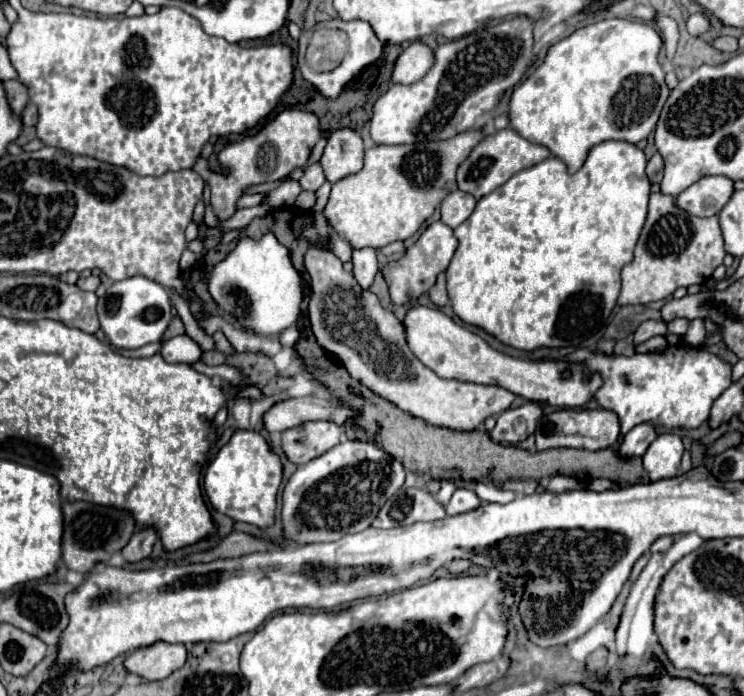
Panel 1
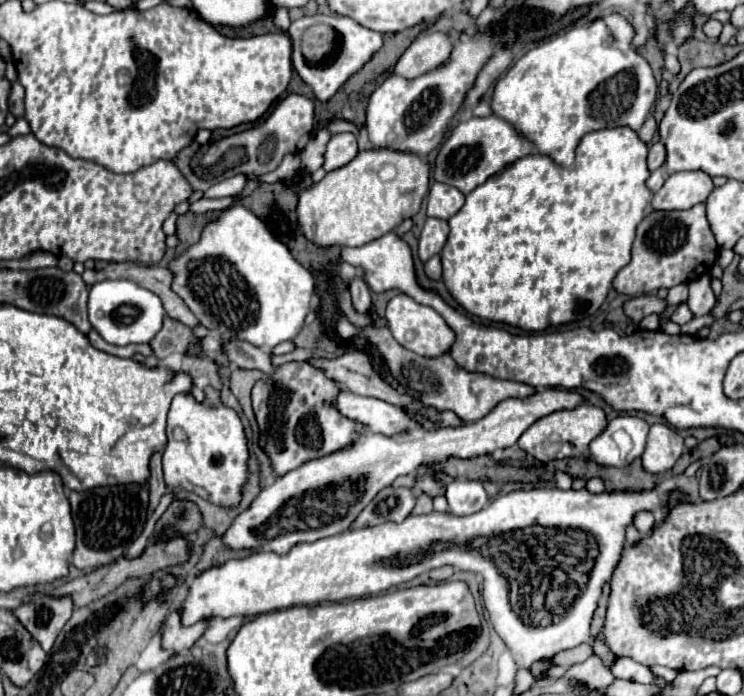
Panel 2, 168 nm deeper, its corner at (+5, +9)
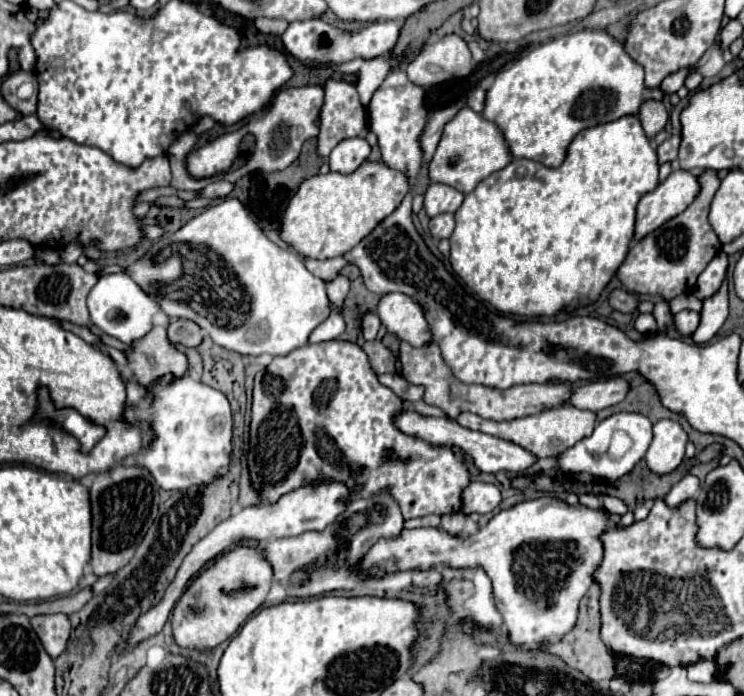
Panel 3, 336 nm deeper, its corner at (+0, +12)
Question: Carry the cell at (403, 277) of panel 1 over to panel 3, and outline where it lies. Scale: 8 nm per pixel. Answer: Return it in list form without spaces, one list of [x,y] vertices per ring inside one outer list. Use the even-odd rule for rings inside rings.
[[[440,214],[430,220],[430,232],[432,232],[434,240],[448,238],[452,234],[452,230],[454,230],[454,214]]]

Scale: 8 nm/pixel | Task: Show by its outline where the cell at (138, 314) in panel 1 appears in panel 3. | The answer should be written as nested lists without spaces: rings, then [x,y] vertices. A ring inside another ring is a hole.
[[[122,272],[98,278],[96,286],[88,294],[88,310],[90,310],[90,320],[102,332],[130,344],[150,332],[152,318],[160,308],[126,272]]]

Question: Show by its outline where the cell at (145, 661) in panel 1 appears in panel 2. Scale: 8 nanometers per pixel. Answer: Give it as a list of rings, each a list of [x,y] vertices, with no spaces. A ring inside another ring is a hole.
[[[171,613],[161,625],[161,649],[179,653],[183,649],[191,649],[193,643],[203,635],[207,621],[199,621],[191,627],[183,627],[179,613]]]

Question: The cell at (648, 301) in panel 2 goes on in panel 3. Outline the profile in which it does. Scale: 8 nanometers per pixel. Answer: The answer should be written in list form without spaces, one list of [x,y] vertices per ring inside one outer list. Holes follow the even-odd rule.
[[[616,288],[616,290],[610,290],[608,304],[618,312],[634,312],[638,306],[638,298],[634,294],[626,292],[624,288]]]

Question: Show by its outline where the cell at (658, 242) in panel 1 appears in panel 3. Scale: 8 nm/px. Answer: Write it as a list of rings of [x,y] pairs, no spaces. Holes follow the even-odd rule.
[[[718,170],[702,172],[702,186],[696,200],[676,218],[668,220],[664,226],[648,234],[642,242],[630,246],[630,252],[622,266],[618,268],[618,278],[624,288],[632,294],[652,294],[662,296],[664,300],[672,300],[680,294],[690,294],[696,286],[700,272],[708,266],[708,262],[720,252],[720,240],[708,224],[708,210],[712,196],[720,186]]]

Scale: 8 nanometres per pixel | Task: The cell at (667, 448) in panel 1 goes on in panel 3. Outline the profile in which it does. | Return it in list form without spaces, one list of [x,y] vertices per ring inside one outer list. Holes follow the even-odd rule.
[[[660,420],[654,424],[654,440],[646,452],[646,464],[656,474],[672,472],[684,460],[686,432],[674,420]]]

